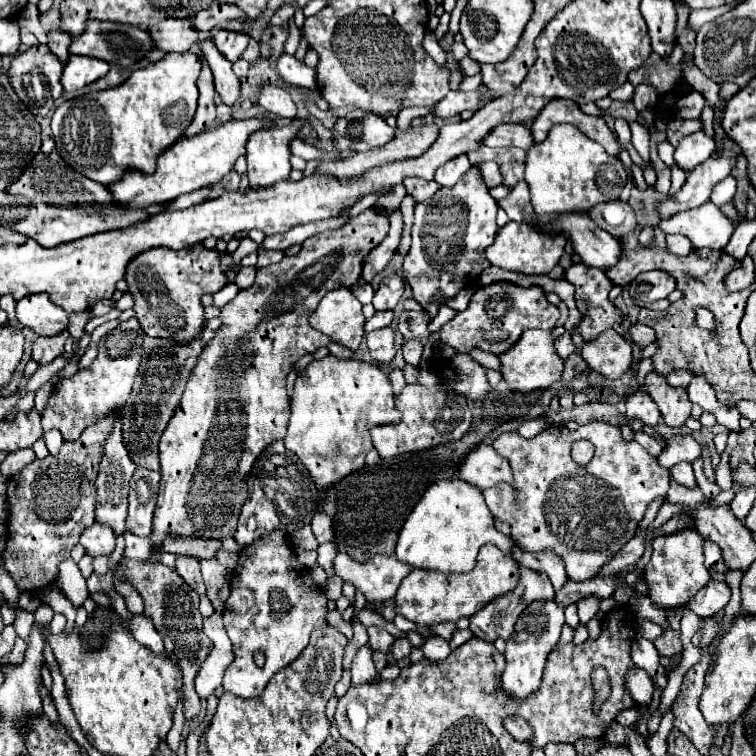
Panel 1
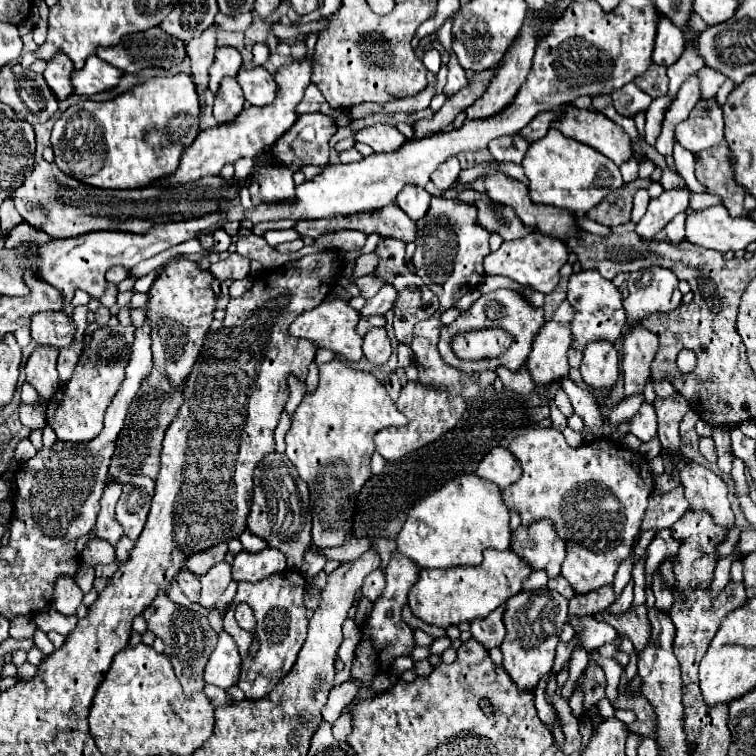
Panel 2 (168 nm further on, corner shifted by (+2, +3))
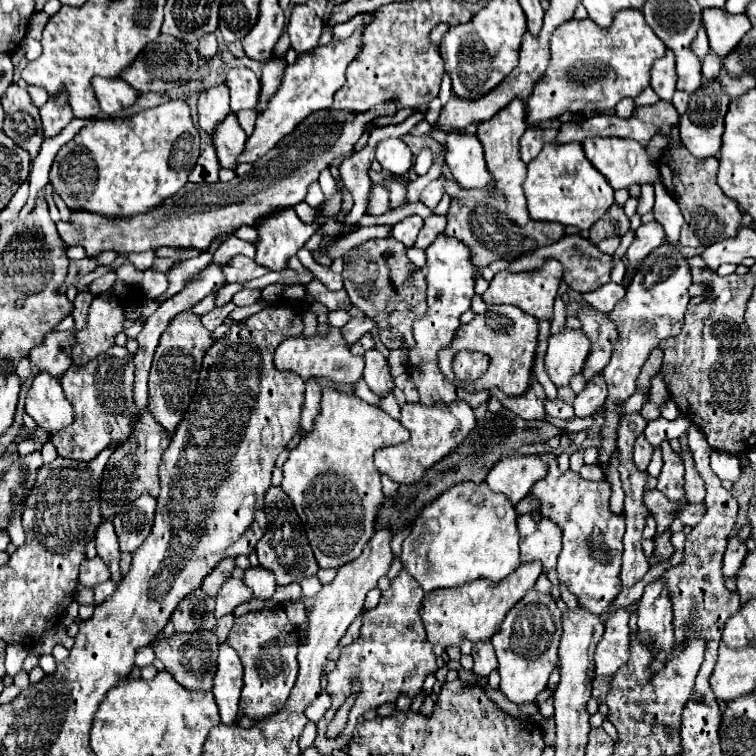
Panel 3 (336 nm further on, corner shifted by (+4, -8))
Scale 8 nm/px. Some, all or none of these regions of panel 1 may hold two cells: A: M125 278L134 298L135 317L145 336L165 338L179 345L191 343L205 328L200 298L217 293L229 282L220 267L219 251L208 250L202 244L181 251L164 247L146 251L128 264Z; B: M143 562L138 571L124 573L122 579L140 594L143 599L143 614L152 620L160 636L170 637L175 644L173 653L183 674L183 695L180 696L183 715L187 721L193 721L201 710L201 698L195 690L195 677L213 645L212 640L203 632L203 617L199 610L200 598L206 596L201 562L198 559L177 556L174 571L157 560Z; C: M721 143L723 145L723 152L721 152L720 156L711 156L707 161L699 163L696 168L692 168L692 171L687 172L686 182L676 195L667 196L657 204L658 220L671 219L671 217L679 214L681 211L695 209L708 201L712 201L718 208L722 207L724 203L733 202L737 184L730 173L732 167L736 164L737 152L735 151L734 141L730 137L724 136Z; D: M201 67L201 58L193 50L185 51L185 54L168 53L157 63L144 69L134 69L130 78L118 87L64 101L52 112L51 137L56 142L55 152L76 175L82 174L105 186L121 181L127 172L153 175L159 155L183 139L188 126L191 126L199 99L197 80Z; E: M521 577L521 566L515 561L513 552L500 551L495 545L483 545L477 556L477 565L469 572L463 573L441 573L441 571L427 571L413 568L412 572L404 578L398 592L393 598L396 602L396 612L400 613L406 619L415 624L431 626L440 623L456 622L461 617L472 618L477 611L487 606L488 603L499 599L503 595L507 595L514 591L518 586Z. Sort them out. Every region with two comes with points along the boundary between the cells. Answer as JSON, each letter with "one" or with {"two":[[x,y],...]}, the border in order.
{"A":"one","B":{"two":[[176,570],[175,572],[180,578],[200,597]]},"C":{"two":[[729,175],[720,180],[711,189],[709,194],[710,200]]},"D":"one","E":"one"}

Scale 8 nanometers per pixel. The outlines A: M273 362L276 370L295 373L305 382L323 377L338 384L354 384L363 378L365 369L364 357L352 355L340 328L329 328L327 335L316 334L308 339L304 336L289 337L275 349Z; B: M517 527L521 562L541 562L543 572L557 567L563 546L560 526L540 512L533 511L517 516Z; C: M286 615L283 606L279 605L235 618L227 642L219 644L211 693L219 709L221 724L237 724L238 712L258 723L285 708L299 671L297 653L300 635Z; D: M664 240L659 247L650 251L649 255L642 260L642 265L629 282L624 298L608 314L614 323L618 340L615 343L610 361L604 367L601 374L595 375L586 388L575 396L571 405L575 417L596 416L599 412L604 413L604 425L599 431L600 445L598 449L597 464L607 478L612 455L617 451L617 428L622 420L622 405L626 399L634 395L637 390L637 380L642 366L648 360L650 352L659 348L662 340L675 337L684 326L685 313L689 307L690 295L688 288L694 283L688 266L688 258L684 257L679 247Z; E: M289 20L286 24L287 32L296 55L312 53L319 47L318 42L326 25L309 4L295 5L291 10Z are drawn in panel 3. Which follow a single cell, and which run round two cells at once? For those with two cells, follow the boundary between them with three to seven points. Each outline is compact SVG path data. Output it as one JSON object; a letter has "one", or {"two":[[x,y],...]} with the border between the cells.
{"A":"one","B":"one","C":{"two":[[227,641],[238,655],[242,664],[242,688],[238,699],[239,711]]},"D":{"two":[[601,373],[606,386],[605,400],[602,405],[603,410]]},"E":"one"}

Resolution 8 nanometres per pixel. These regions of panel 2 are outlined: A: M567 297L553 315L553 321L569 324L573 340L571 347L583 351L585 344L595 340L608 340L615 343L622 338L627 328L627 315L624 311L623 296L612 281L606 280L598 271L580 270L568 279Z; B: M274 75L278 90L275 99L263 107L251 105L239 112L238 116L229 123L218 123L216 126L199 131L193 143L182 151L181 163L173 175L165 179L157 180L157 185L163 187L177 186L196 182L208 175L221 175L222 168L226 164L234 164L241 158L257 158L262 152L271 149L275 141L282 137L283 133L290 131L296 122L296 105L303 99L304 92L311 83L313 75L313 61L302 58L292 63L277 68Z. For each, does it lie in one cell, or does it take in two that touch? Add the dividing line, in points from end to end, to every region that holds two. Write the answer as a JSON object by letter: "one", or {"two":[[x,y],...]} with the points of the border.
{"A":{"two":[[565,300],[573,309],[573,316],[569,324]]},"B":"one"}

